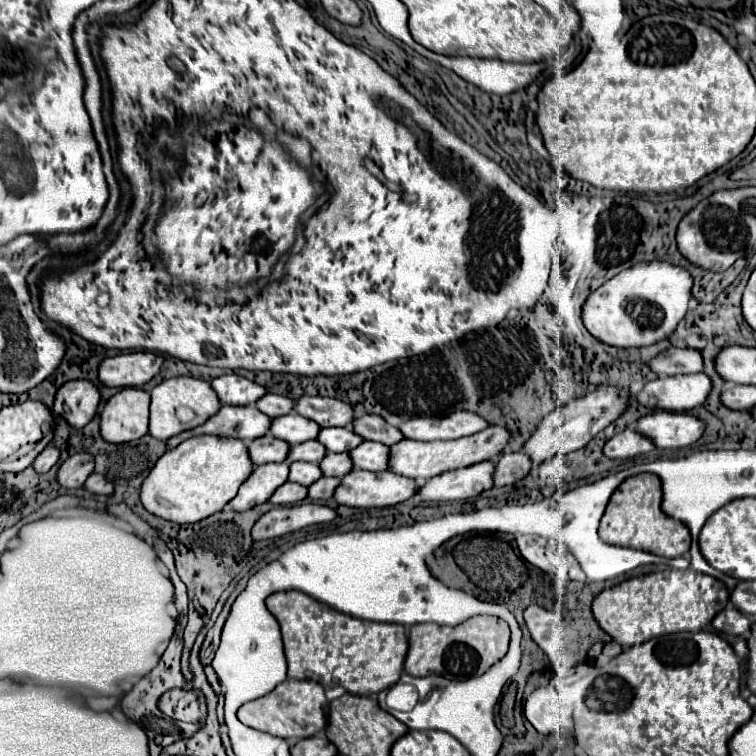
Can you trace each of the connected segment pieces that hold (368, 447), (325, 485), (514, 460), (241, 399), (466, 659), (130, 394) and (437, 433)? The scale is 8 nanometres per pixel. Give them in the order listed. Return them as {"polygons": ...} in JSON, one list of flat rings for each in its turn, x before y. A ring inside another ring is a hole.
{"polygons":[[[363,442,355,452,351,452,355,468,369,472,383,472,391,466,391,448,379,442]],[[321,478,309,486,309,500,329,500,333,498,337,486,341,484,339,478]],[[511,452,503,454,497,460,497,472,495,472,495,486,507,486,523,480,533,468,533,460,525,452]],[[237,374,219,376,213,380,213,386,221,404,233,404,233,406,255,404,259,398,267,394,267,388]],[[475,616,459,626,415,624,409,630,409,652,405,658,405,672,411,676,439,674,449,680,467,680,485,674,493,664,503,660,509,650,511,630,505,620,497,616]],[[123,388,101,410,101,434,107,442,137,440,149,430,151,394,141,388]],[[457,410,445,416,417,416,399,426,405,438,411,440,453,440,471,436,487,428,489,422,475,412]]]}

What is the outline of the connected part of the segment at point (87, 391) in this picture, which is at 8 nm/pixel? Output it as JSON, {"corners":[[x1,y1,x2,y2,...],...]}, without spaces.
{"corners":[[71,380,55,396,53,412,65,416,73,428,83,428,93,420,101,404,101,392,91,380]]}

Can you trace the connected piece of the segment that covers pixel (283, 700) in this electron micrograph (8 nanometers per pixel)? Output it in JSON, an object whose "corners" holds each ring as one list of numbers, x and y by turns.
{"corners":[[285,680,273,692,253,702,247,702,239,708,237,718,255,730,263,730,267,734,285,738,285,740,301,740,309,738,327,726,327,710,329,702,325,698,325,690,317,682,301,682,301,680]]}

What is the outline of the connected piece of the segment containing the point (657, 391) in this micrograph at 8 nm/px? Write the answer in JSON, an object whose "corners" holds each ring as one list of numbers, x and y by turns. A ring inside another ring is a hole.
{"corners":[[703,372,661,376,643,386,637,394,637,402,649,410,685,412,703,406,711,394,711,388,711,378]]}

